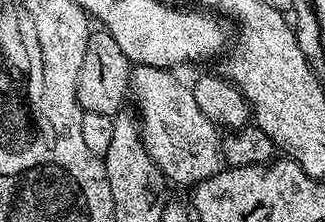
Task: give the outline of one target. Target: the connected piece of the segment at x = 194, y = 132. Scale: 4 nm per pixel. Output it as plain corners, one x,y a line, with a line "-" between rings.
133,65
129,70
128,96
141,104
141,141
166,182
192,187
221,172
223,137
211,119
199,111
192,88
175,74
168,69

